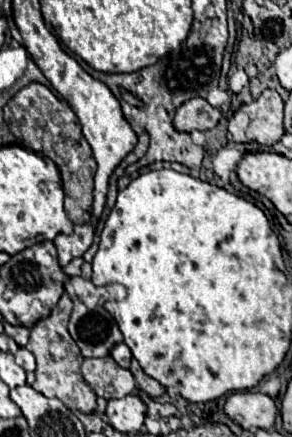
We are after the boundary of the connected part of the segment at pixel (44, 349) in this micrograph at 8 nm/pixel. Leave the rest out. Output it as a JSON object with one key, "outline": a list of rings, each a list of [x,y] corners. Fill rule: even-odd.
{"outline":[[[63,292],[59,304],[51,310],[51,316],[47,316],[43,322],[37,322],[31,328],[29,342],[27,342],[25,348],[31,350],[35,360],[37,360],[37,370],[35,370],[37,380],[35,380],[33,388],[37,392],[41,392],[43,396],[47,396],[47,398],[59,398],[71,410],[77,408],[83,414],[93,414],[97,410],[97,400],[95,400],[97,396],[81,376],[83,356],[81,356],[77,344],[73,342],[73,338],[67,332],[67,322],[69,322],[69,316],[71,316],[71,308],[73,308],[73,302],[67,296],[67,292]]]}

